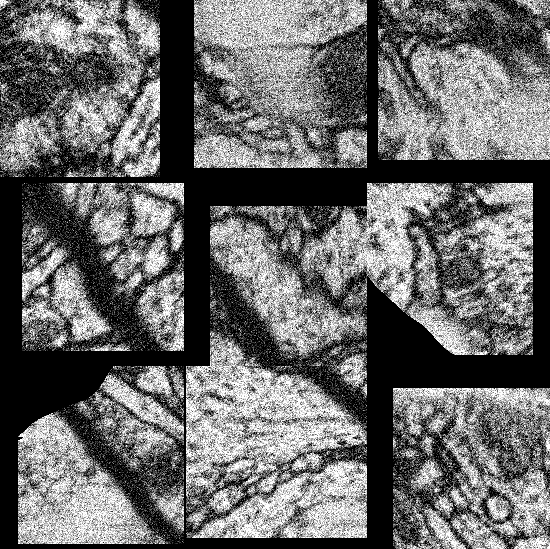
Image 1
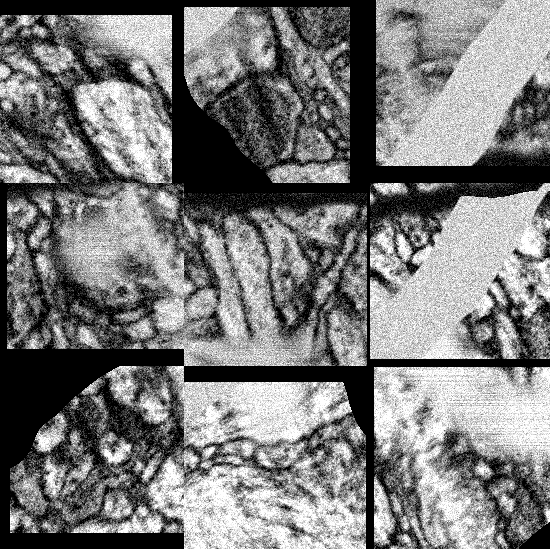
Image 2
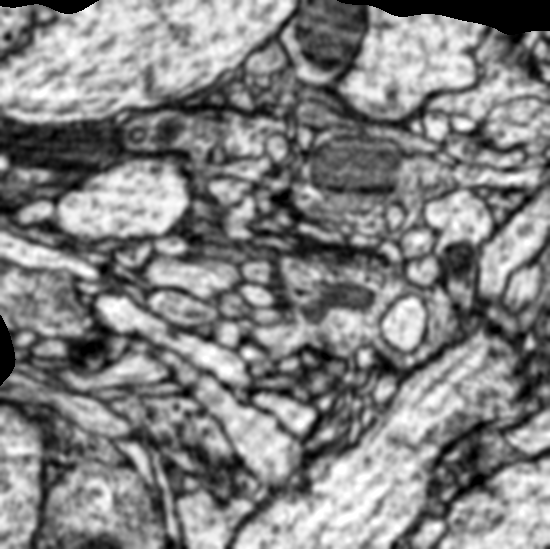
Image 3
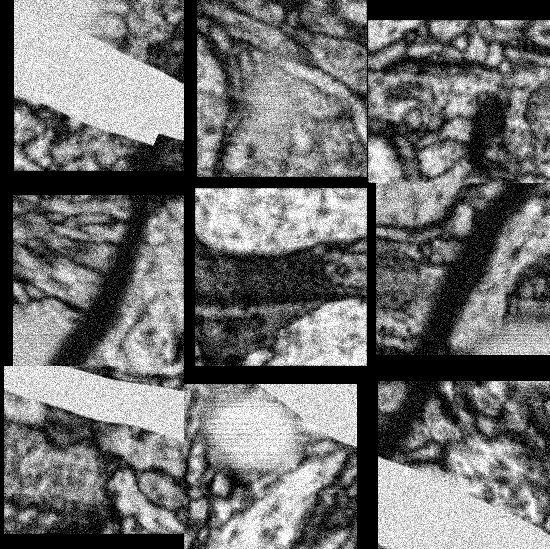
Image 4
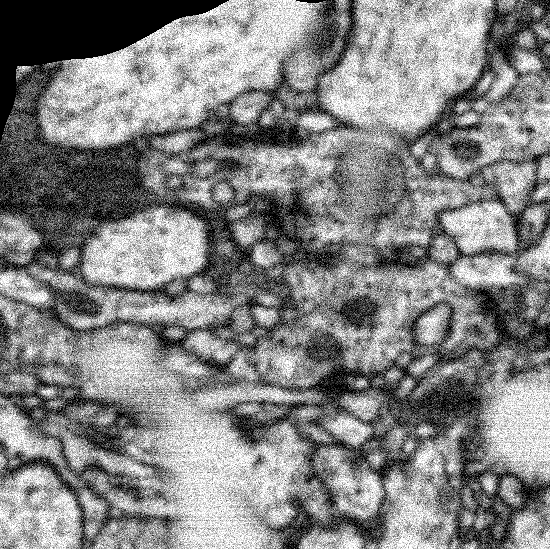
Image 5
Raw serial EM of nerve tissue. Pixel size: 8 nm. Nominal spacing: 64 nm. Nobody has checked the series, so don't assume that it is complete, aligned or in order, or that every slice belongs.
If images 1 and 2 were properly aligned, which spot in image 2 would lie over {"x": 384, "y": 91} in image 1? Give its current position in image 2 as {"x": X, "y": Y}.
{"x": 415, "y": 500}

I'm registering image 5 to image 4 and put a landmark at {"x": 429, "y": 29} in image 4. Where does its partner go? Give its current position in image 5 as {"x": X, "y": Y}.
{"x": 235, "y": 105}

